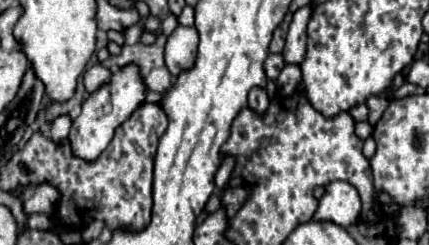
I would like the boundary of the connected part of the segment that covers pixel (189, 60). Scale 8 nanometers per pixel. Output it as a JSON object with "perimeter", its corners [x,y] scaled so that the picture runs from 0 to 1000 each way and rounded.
{"perimeter":[[[417,102],[403,127],[403,143],[394,143],[385,192],[385,265],[403,314],[455,265],[459,184],[464,184],[464,143],[455,110]]]}

